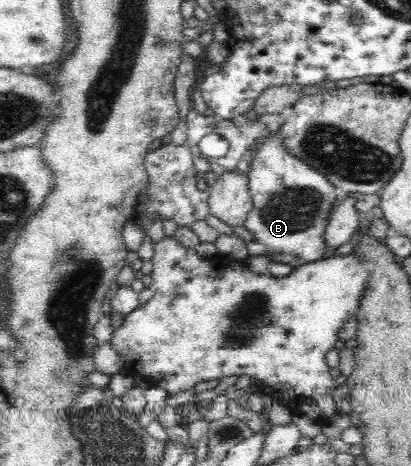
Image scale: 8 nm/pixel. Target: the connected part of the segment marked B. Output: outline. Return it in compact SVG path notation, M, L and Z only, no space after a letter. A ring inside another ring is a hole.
M281 127L269 131L262 141L254 143L254 160L248 171L248 191L253 206L244 226L254 235L255 241L266 246L265 254L248 256L243 261L256 274L270 275L268 265L271 263L285 263L297 268L304 263L322 259L322 255L328 251L324 232L329 215L335 203L338 203L335 185L287 151L283 145Z

